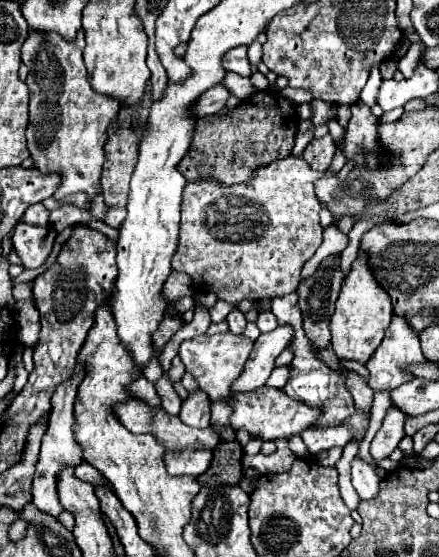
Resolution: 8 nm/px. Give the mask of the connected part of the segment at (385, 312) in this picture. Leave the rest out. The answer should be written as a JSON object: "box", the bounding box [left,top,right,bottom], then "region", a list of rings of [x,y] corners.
{"box":[330,255,392,365],"region":[[[358,255],[356,261],[352,263],[350,273],[346,275],[340,295],[336,299],[336,311],[332,315],[330,331],[332,331],[332,349],[338,357],[342,359],[356,359],[358,363],[366,365],[370,355],[376,351],[380,345],[384,331],[390,325],[392,319],[392,301],[388,293],[378,285],[370,265],[368,265],[368,255]]]}

